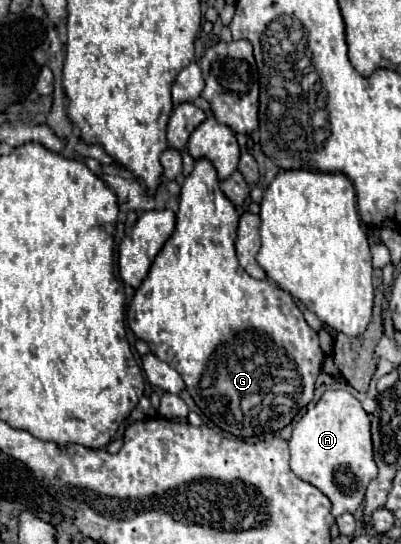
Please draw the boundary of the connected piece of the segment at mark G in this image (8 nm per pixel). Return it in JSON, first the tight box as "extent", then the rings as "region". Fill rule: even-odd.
{"extent":[128,158,324,438],"region":[[[200,158],[196,160],[196,166],[192,170],[190,176],[186,176],[184,184],[182,184],[182,192],[180,192],[180,210],[176,214],[176,230],[170,236],[170,240],[164,244],[164,248],[160,250],[160,254],[156,256],[146,280],[142,282],[142,286],[136,290],[132,304],[128,308],[128,326],[132,328],[132,332],[142,338],[152,352],[168,362],[174,370],[180,372],[186,390],[190,392],[192,400],[196,402],[196,406],[204,412],[204,416],[208,416],[218,428],[222,428],[224,432],[232,434],[232,436],[240,436],[240,438],[252,438],[252,436],[264,436],[264,434],[274,434],[278,430],[282,430],[284,426],[288,426],[294,416],[314,398],[314,382],[320,374],[320,366],[324,360],[324,352],[318,344],[318,334],[306,324],[300,308],[296,306],[294,298],[280,290],[274,282],[270,280],[256,280],[250,274],[246,274],[246,270],[238,264],[236,252],[234,252],[234,240],[236,240],[236,230],[238,230],[238,212],[236,208],[230,204],[230,200],[220,192],[220,180],[216,176],[216,170],[212,166],[210,160]]]}

